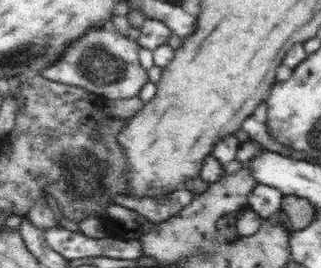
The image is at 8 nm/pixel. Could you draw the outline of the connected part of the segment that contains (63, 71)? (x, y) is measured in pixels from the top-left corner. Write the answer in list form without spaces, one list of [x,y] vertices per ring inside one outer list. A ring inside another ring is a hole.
[[[104,26],[102,28],[88,28],[80,42],[74,42],[58,62],[52,62],[52,66],[42,70],[42,76],[54,82],[82,88],[104,100],[139,96],[142,86],[149,82],[148,73],[138,58],[140,45],[130,37]]]

